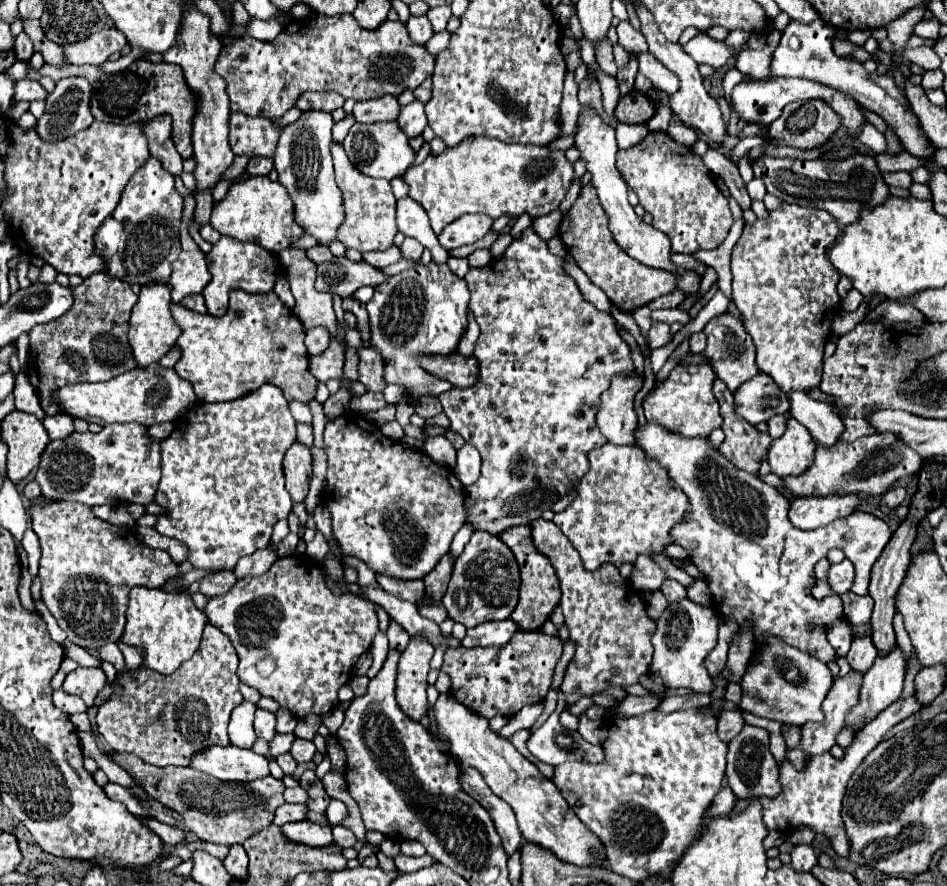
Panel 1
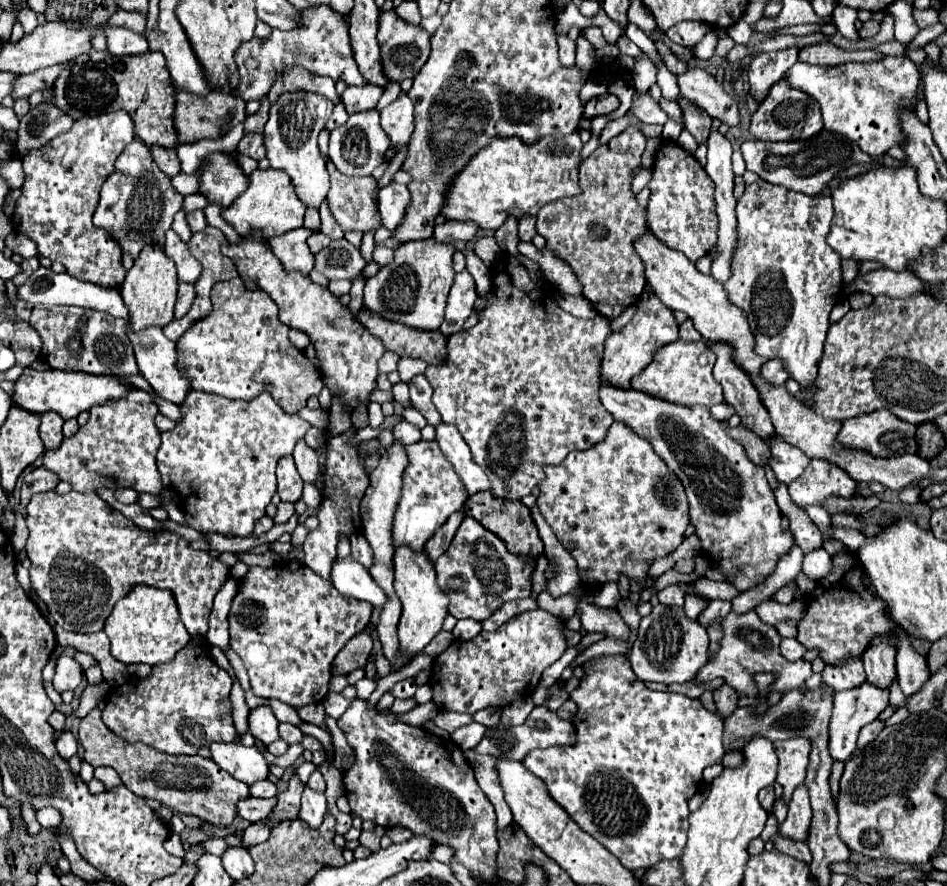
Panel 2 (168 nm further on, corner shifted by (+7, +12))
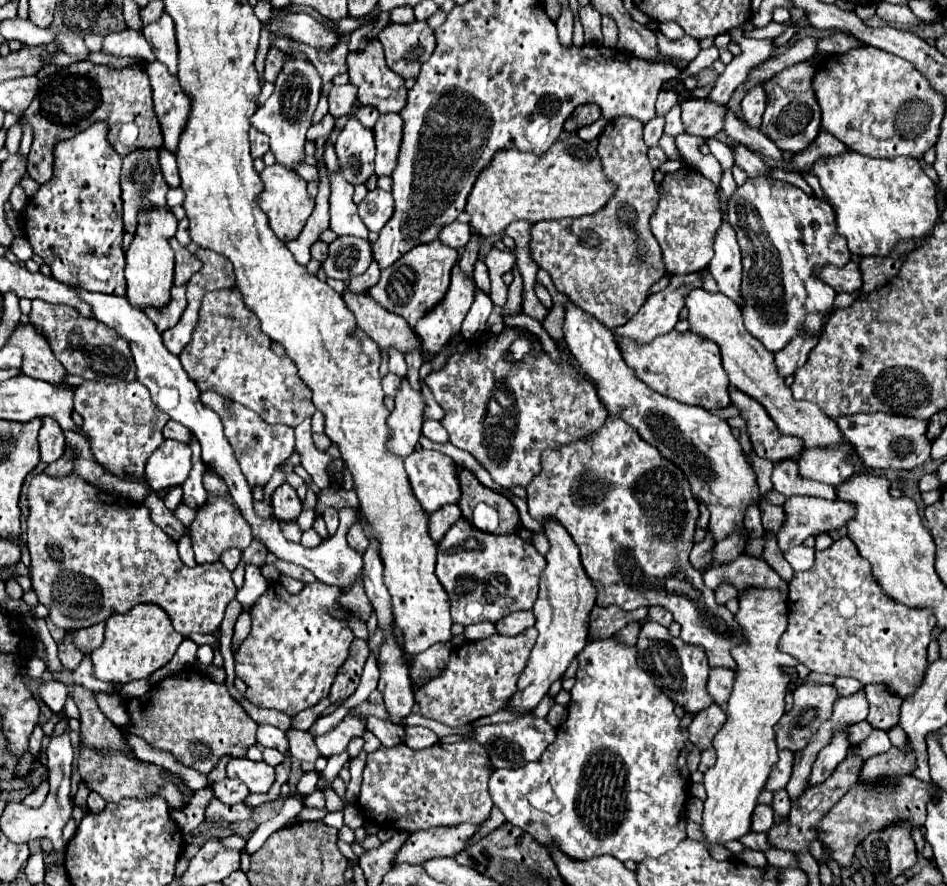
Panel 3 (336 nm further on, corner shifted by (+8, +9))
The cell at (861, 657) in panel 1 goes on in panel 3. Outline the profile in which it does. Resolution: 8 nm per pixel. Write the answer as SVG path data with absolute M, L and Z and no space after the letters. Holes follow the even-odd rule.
M836 678L834 688L838 690L838 694L840 694L840 696L850 696L850 694L858 692L858 690L862 688L862 684L860 684L860 682L856 682L854 678Z

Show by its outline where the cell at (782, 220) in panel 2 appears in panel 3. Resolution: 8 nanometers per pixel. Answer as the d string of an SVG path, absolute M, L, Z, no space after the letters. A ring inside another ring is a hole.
M748 178L742 186L736 188L736 192L728 198L728 222L734 226L734 232L738 236L738 244L740 244L740 250L742 250L742 294L744 294L744 326L746 330L758 338L766 350L780 350L784 348L796 334L800 332L806 332L806 334L818 334L820 332L820 326L822 326L822 318L826 314L826 310L830 310L834 306L834 298L836 298L836 292L824 284L822 280L818 280L812 270L814 266L822 266L822 264L834 264L834 266L844 266L848 260L850 260L850 250L844 242L844 238L840 238L838 230L836 230L836 214L834 210L820 198L816 196L808 196L804 194L800 188L792 186L792 184L786 184L786 182L778 182L778 180L766 180L766 178Z

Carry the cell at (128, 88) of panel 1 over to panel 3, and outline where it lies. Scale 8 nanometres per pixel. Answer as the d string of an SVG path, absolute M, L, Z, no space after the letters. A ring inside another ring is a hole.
M76 62L40 80L40 90L24 110L20 124L30 124L34 132L32 150L28 154L28 176L38 184L52 178L52 156L54 146L62 140L76 136L94 122L108 124L108 142L120 156L130 154L138 148L158 148L162 146L162 130L152 106L152 88L148 74L140 66L128 66L122 70L108 70L106 66L94 66L90 62ZM126 122L134 122L140 130L136 142L128 148L120 142L118 132Z

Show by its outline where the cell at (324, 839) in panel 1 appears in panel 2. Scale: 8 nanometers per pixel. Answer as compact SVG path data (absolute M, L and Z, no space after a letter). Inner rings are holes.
M305 787L303 791L303 799L301 799L301 813L299 819L309 823L309 827L319 827L323 823L323 817L327 813L327 803L325 803L325 795L317 793L309 787Z

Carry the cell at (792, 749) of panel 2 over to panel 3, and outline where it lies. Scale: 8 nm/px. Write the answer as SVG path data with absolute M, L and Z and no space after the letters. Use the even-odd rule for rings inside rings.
M780 750L780 760L776 762L776 768L770 772L764 790L776 792L780 788L786 788L792 774L792 764L794 764L794 754L790 750Z

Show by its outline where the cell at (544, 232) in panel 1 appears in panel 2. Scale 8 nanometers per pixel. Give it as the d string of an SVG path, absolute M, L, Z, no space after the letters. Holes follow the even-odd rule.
M537 217L519 219L519 237L521 237L521 241L531 241L537 235L535 223L537 223Z

